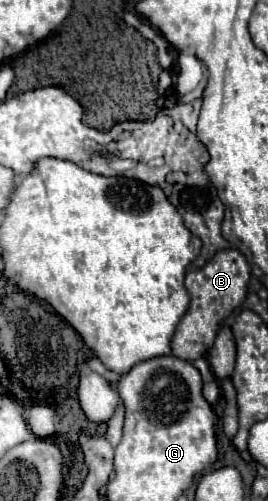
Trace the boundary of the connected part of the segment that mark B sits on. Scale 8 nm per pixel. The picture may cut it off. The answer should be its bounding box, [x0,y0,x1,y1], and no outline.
[171,249,251,363]

